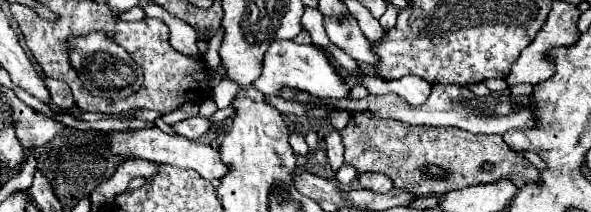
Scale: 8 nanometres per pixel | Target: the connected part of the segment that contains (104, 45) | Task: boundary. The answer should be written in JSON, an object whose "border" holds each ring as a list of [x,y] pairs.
{"border":[[[100,30],[84,34],[84,36],[70,36],[68,38],[68,56],[70,56],[70,66],[78,72],[80,82],[84,88],[98,98],[108,98],[108,100],[118,100],[118,98],[128,98],[134,94],[144,80],[142,68],[130,58],[130,54],[118,46],[110,34],[104,34]]]}

